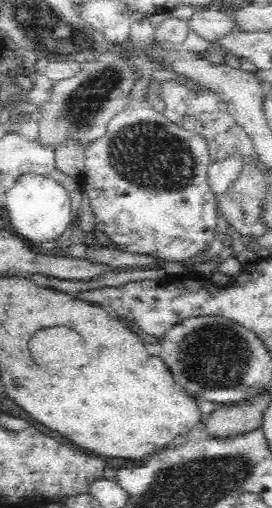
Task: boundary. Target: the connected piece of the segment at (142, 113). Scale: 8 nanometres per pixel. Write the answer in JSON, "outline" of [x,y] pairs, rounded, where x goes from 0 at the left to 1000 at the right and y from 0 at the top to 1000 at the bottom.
{"outline":[[[518,116],[511,132],[526,136],[526,152],[511,150],[485,175],[478,201],[456,219],[397,240],[386,266],[313,283],[305,341],[327,380],[316,400],[346,423],[353,449],[441,482],[441,490],[665,518],[790,470],[798,394],[783,388],[787,376],[765,354],[765,329],[779,313],[765,278],[739,264],[629,240],[603,224],[566,219],[537,199],[529,179],[540,177],[555,130],[548,120]]]}

